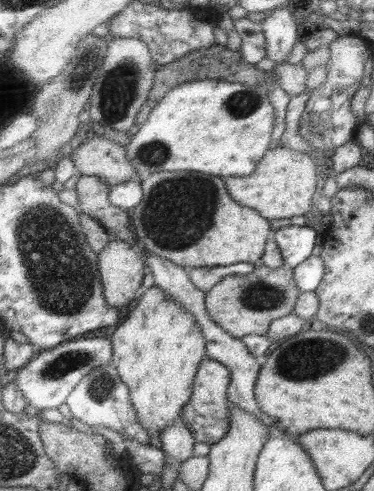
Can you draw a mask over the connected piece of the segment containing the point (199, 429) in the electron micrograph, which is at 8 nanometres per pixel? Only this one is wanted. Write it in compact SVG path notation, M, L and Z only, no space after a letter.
M206 357L199 363L194 376L192 391L186 405L180 412L181 422L190 430L198 443L212 445L226 435L229 421L229 405L227 401L227 387L229 371L221 363Z

